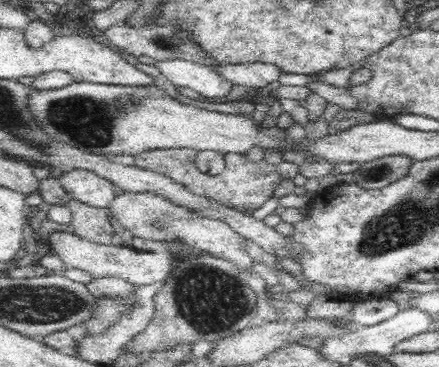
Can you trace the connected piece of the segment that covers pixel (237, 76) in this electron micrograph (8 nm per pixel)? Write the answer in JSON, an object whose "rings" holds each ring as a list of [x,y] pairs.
{"rings":[[[273,63],[227,64],[220,68],[221,75],[229,82],[259,90],[278,80],[281,73]]]}

